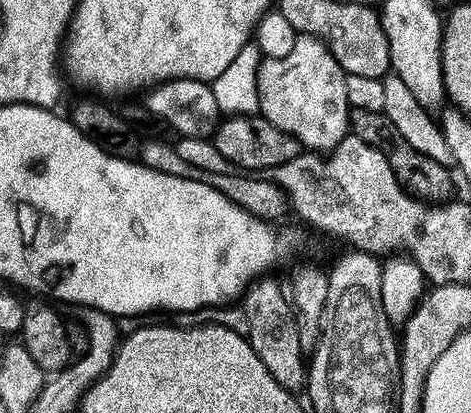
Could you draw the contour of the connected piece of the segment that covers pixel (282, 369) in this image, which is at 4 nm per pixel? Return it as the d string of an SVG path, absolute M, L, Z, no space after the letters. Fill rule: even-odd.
M261 276L249 285L242 295L244 314L248 317L246 337L254 348L258 360L266 364L270 376L282 384L282 388L293 392L305 389L306 358L299 351L298 331L295 327L294 316L282 296L282 288L276 278Z

